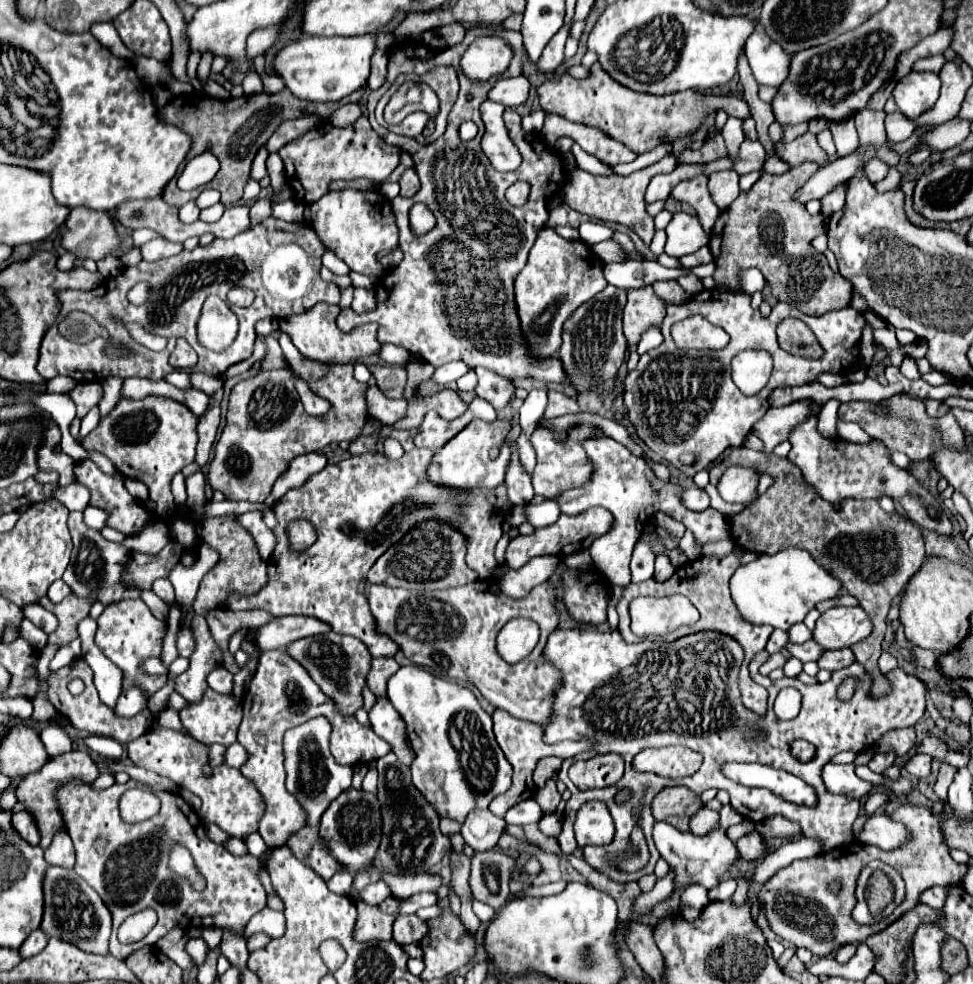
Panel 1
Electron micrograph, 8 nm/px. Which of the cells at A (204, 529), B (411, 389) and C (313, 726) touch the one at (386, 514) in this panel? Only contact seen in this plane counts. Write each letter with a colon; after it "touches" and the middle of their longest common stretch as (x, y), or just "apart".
A: touches (252, 594)
B: apart
C: apart

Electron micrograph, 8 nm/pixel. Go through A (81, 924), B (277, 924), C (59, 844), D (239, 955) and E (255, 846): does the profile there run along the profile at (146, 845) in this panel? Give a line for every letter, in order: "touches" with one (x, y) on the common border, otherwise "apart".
A: touches (102, 901)
B: touches (253, 916)
C: touches (73, 846)
D: touches (234, 932)
E: touches (253, 855)

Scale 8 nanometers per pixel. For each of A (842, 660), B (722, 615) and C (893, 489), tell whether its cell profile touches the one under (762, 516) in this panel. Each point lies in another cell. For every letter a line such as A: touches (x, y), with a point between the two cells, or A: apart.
A: touches (852, 653)
B: touches (740, 546)
C: touches (817, 493)

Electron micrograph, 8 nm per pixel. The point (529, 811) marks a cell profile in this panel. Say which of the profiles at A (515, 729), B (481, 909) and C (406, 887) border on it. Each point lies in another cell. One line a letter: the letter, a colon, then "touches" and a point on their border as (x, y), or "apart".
A: touches (516, 803)
B: apart
C: apart

